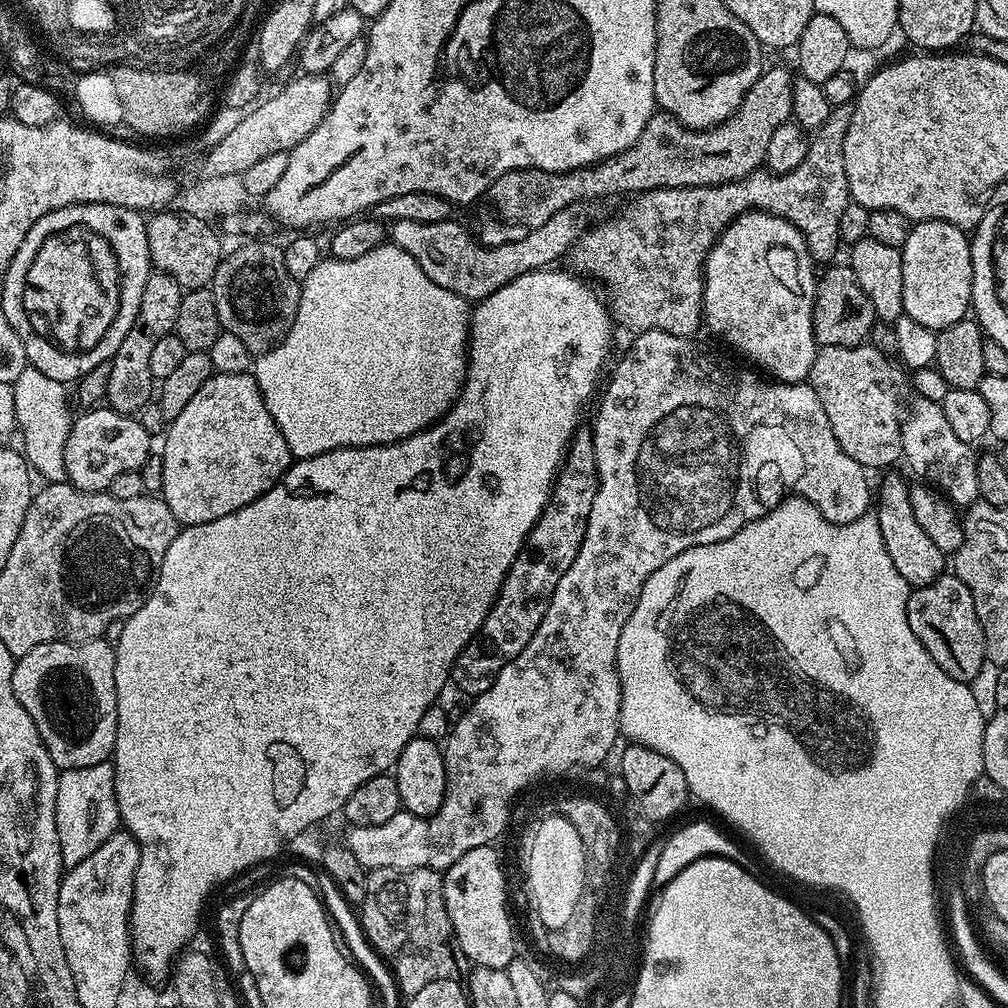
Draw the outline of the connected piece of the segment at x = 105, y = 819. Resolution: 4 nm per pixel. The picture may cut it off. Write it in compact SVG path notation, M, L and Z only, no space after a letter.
M105 762L89 768L70 768L59 773L58 794L56 795L56 825L58 842L62 846L62 858L65 869L90 858L106 838L110 838L121 827L122 821L114 778L116 769Z

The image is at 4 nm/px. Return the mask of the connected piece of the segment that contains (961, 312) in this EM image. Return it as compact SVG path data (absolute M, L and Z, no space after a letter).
M922 220L912 225L902 254L904 315L939 330L965 319L972 307L972 246L967 231L950 222Z

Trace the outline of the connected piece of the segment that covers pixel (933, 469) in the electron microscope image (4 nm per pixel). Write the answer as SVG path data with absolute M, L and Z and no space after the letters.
M917 399L912 413L907 413L900 426L900 437L904 447L903 459L917 472L921 481L935 486L947 494L952 503L957 506L967 506L980 500L978 490L978 474L976 461L978 459L973 445L962 442L962 438L954 435L950 422L946 422L946 414L940 404L929 400Z

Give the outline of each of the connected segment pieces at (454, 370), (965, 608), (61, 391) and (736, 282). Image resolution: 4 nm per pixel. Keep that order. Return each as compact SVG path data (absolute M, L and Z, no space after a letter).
M382 243L370 250L370 254L362 254L362 258L353 260L321 259L320 264L314 266L310 274L306 274L300 285L298 314L294 318L294 326L290 326L290 334L285 336L276 348L257 355L254 360L254 375L266 402L266 410L270 410L282 438L286 438L286 446L290 446L293 457L296 460L305 460L339 448L393 444L399 440L407 440L443 418L452 408L453 402L460 397L460 389L464 387L464 375L468 372L469 323L469 301L463 300L450 290L442 290L438 282L426 278L422 266L418 266L418 262L414 262L414 258L410 258L410 254L406 254L406 250L396 244Z
M954 574L939 576L921 588L913 588L908 594L906 614L910 622L910 630L914 630L916 643L921 644L950 674L950 678L970 682L978 670L984 665L984 631L978 622L978 614L974 610L974 598L970 598L970 590L962 578Z
M35 366L26 367L12 384L14 414L19 435L24 435L22 451L31 471L37 477L45 476L48 482L60 482L66 473L66 440L70 438L74 412L68 409L68 392L65 381L48 377Z
M750 211L743 212L735 220L725 226L724 233L714 242L709 250L708 257L704 259L704 315L702 324L705 329L709 328L716 336L721 336L736 352L745 356L749 365L760 366L767 375L776 379L779 383L803 383L813 368L814 358L818 351L818 345L814 338L814 298L816 297L816 281L818 279L818 268L812 259L808 243L804 236L793 224L778 218L769 212Z

